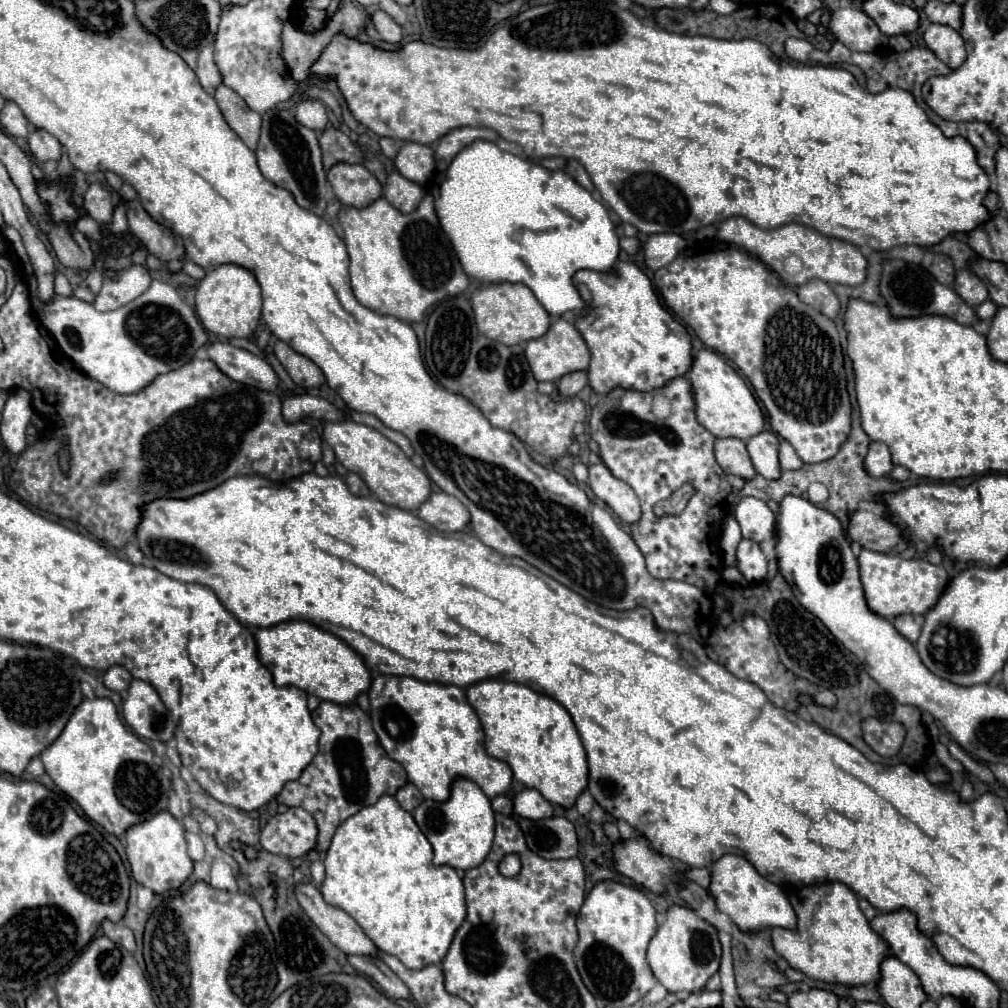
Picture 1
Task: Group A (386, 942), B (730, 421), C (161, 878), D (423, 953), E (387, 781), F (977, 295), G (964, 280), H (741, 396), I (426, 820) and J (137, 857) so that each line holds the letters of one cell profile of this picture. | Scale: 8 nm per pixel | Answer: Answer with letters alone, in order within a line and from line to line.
A D
B H
C J
E
F G
I

